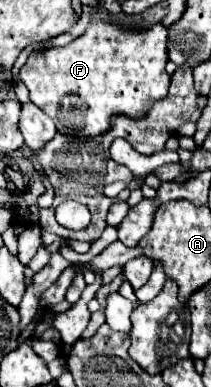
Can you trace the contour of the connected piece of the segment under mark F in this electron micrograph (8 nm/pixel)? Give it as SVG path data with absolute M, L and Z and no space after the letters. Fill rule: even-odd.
M91 20L85 34L75 38L71 44L67 46L61 46L61 48L47 48L47 50L35 50L29 54L25 66L21 68L19 72L19 78L23 80L23 84L27 86L29 94L31 94L31 102L35 106L39 106L49 118L53 118L55 126L59 132L65 132L65 134L73 134L73 136L97 136L97 134L103 134L109 130L109 118L113 114L127 114L127 116L143 116L151 102L153 100L159 100L159 98L165 98L165 92L169 90L169 84L171 84L171 76L165 72L165 64L167 64L167 28L163 24L155 24L151 28L127 28L127 26L121 26L113 20Z

